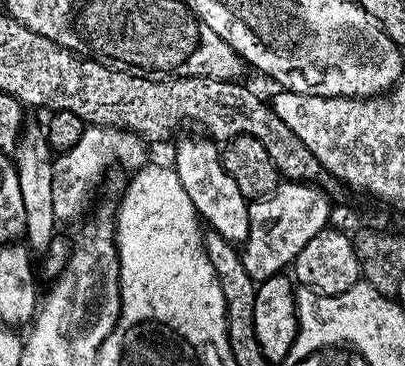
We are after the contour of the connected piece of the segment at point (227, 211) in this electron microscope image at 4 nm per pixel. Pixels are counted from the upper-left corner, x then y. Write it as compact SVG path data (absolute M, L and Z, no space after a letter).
M202 138L183 139L176 145L175 160L173 160L175 172L177 177L181 177L181 185L185 185L185 193L189 193L189 201L193 201L200 220L210 230L216 231L231 243L242 245L249 233L249 209L247 208L249 200L241 193L241 189L237 189L237 181L233 181L231 174L223 168L220 148L210 138Z

